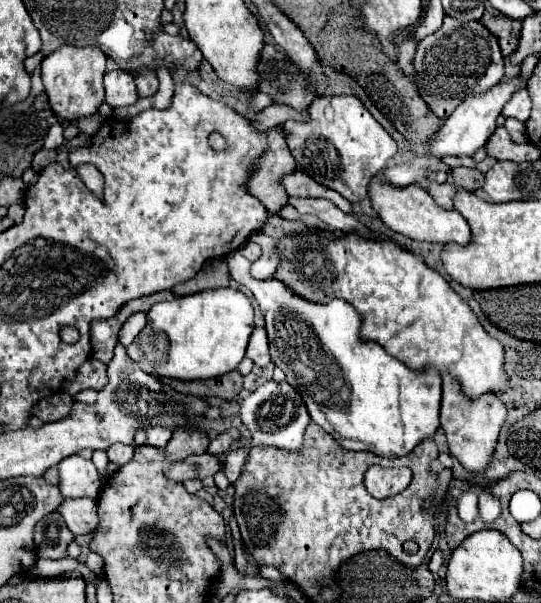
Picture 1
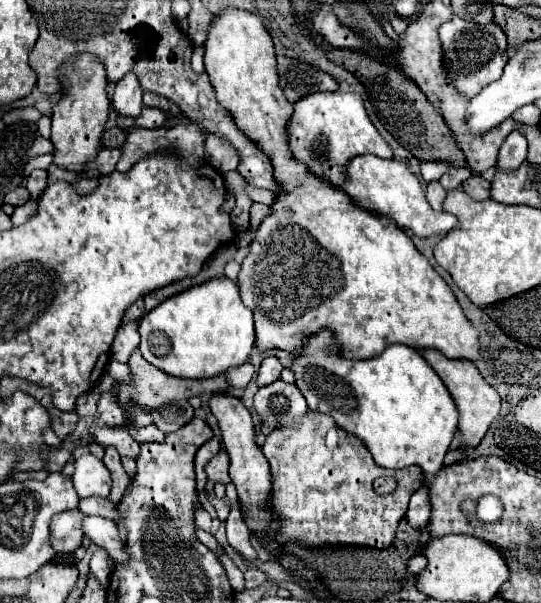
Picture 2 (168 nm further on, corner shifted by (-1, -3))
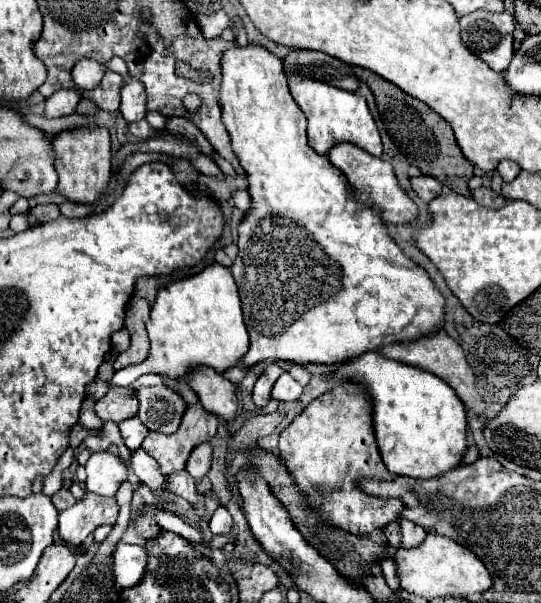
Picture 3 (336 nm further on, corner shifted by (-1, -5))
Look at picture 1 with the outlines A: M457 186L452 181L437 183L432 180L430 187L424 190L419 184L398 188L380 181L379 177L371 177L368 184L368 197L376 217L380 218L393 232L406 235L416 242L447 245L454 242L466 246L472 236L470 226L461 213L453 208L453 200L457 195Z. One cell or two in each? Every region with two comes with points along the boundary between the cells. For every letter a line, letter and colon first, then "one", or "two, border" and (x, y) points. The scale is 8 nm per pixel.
A: two, border (427, 190), (426, 192), (437, 204), (443, 208), (452, 208)

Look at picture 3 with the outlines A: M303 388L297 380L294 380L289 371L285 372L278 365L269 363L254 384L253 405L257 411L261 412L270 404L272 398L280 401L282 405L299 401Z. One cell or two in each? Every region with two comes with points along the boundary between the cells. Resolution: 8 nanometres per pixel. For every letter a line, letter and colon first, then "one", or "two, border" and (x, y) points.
A: two, border (283, 371), (272, 385), (272, 397)

